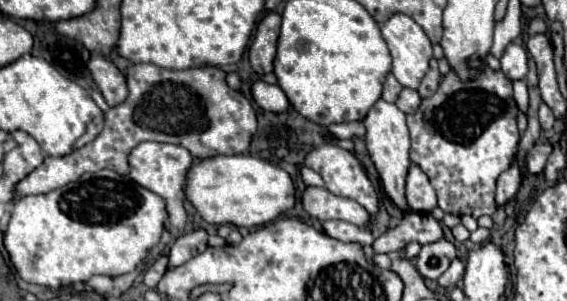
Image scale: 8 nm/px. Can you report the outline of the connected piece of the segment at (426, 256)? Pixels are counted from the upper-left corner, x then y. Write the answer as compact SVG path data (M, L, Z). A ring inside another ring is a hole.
M448 240L424 244L420 254L416 256L416 268L424 278L438 280L440 274L444 274L448 270L454 256L456 256L456 248Z

